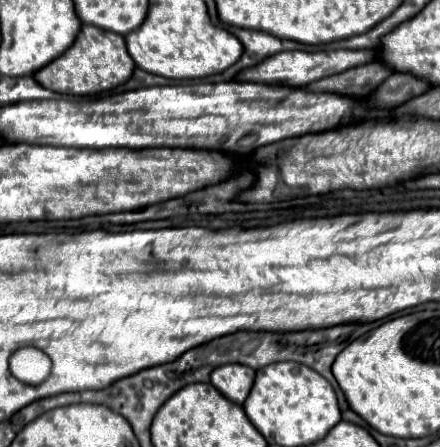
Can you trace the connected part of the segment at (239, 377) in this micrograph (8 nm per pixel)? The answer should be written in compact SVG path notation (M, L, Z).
M223 364L211 372L211 384L229 400L243 404L255 382L255 370L243 364Z

